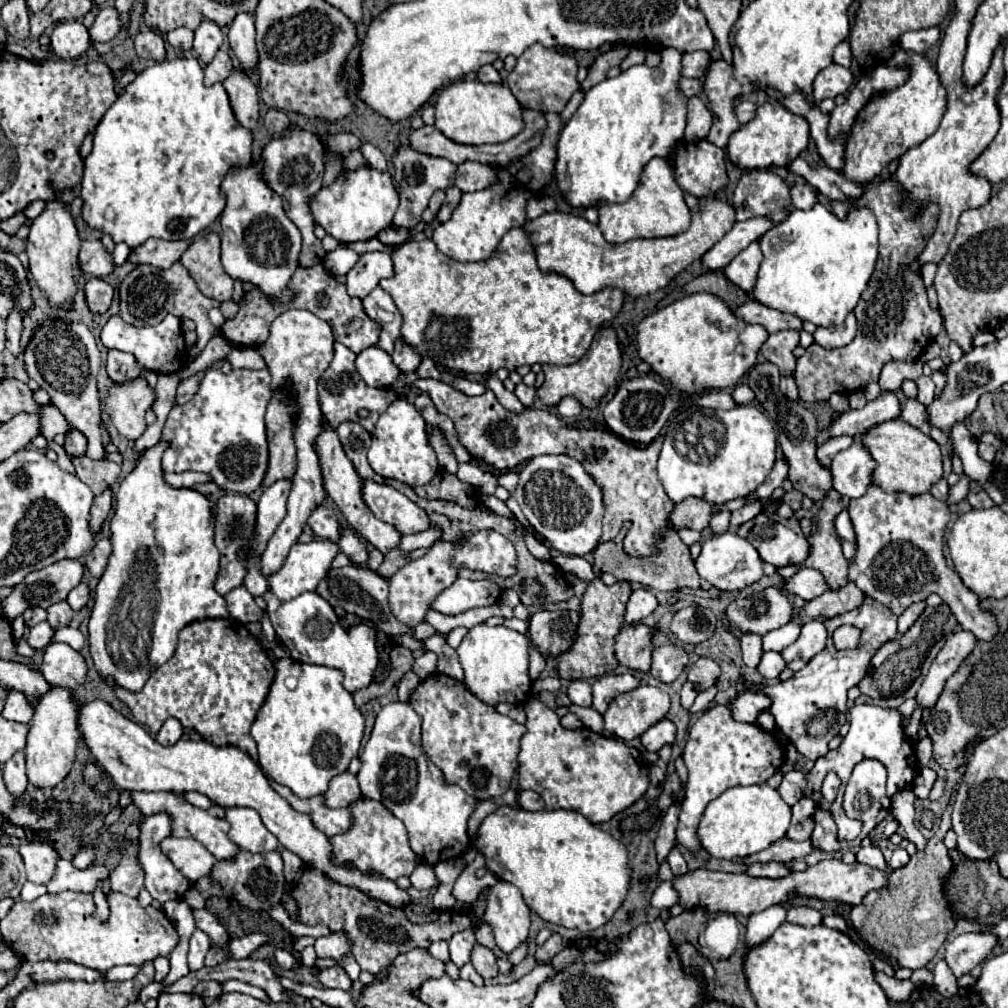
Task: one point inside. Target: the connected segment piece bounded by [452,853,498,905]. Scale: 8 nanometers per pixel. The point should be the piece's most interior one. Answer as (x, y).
(467, 886)

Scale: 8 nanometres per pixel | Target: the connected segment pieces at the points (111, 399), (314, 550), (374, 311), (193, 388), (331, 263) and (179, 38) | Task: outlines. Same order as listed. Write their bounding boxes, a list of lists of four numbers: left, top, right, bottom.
[[106,377,154,441],[268,539,338,601],[362,287,402,353],[176,373,200,405],[322,245,358,277],[166,27,194,49]]

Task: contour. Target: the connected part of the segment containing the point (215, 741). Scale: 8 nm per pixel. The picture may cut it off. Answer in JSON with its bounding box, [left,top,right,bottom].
[114,619,274,759]

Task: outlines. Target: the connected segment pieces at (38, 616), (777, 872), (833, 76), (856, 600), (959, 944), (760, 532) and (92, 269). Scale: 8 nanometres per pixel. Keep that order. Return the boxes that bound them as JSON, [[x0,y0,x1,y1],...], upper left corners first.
[[22,607,46,627],[746,863,790,879],[814,63,852,101],[804,583,864,619],[944,933,996,977],[736,511,810,569],[80,241,114,277]]

